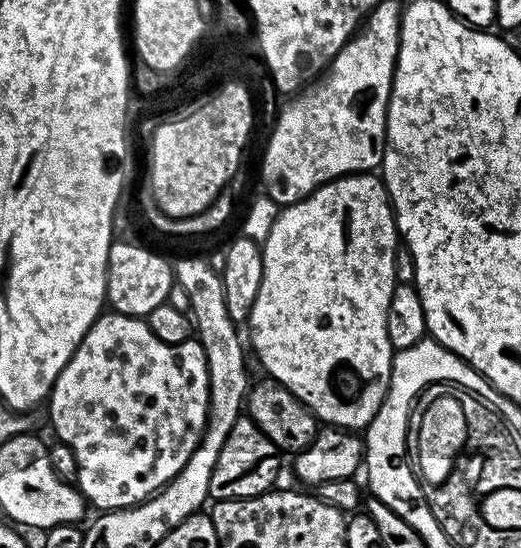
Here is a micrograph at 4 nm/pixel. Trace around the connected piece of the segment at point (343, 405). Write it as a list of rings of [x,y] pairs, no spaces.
[[[367,171],[344,175],[336,177],[334,181],[329,181],[326,185],[319,186],[308,197],[280,208],[278,212],[279,218],[272,223],[271,230],[267,233],[267,242],[262,242],[261,245],[263,278],[249,318],[251,345],[255,348],[260,363],[271,372],[268,374],[284,385],[294,397],[301,399],[320,422],[348,431],[366,430],[386,398],[387,388],[391,382],[391,362],[393,360],[393,350],[389,343],[389,331],[387,330],[387,316],[389,315],[389,299],[393,299],[393,291],[397,284],[395,253],[401,248],[401,238],[399,228],[395,226],[395,210],[391,207],[387,186],[378,176]]]

